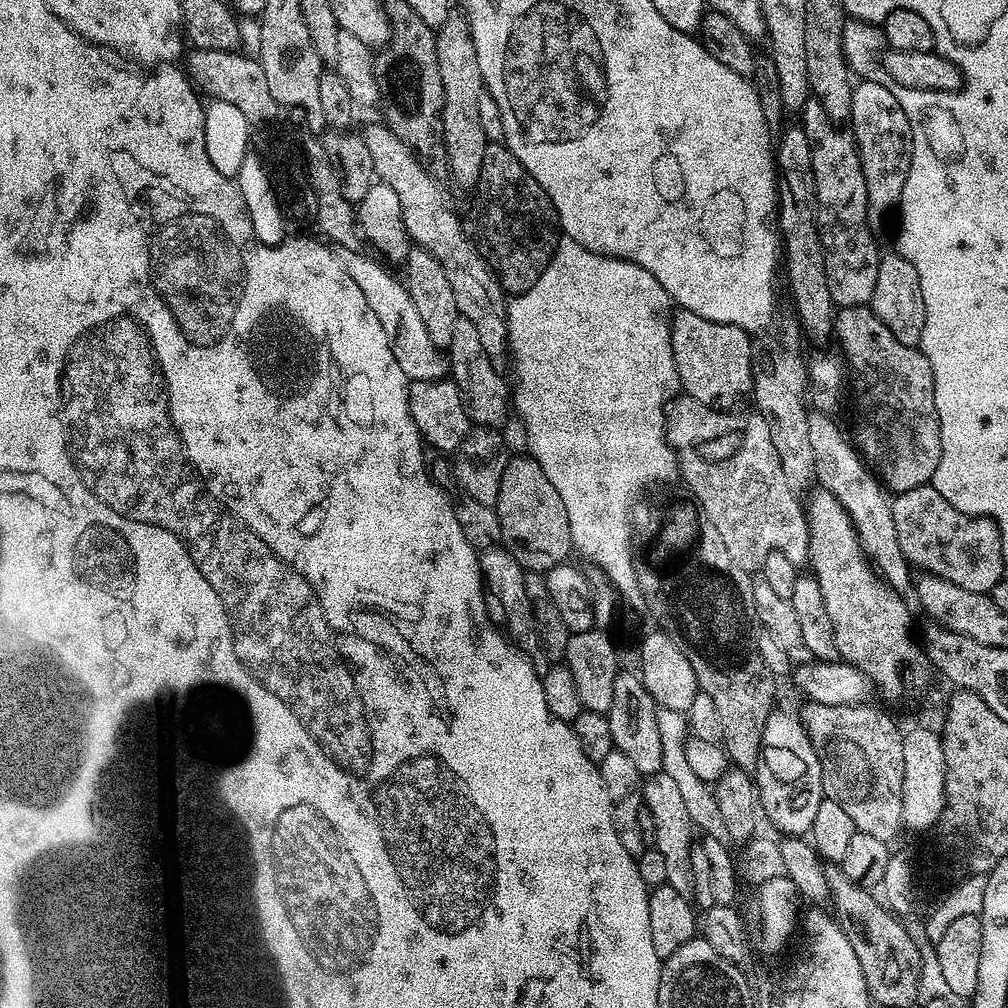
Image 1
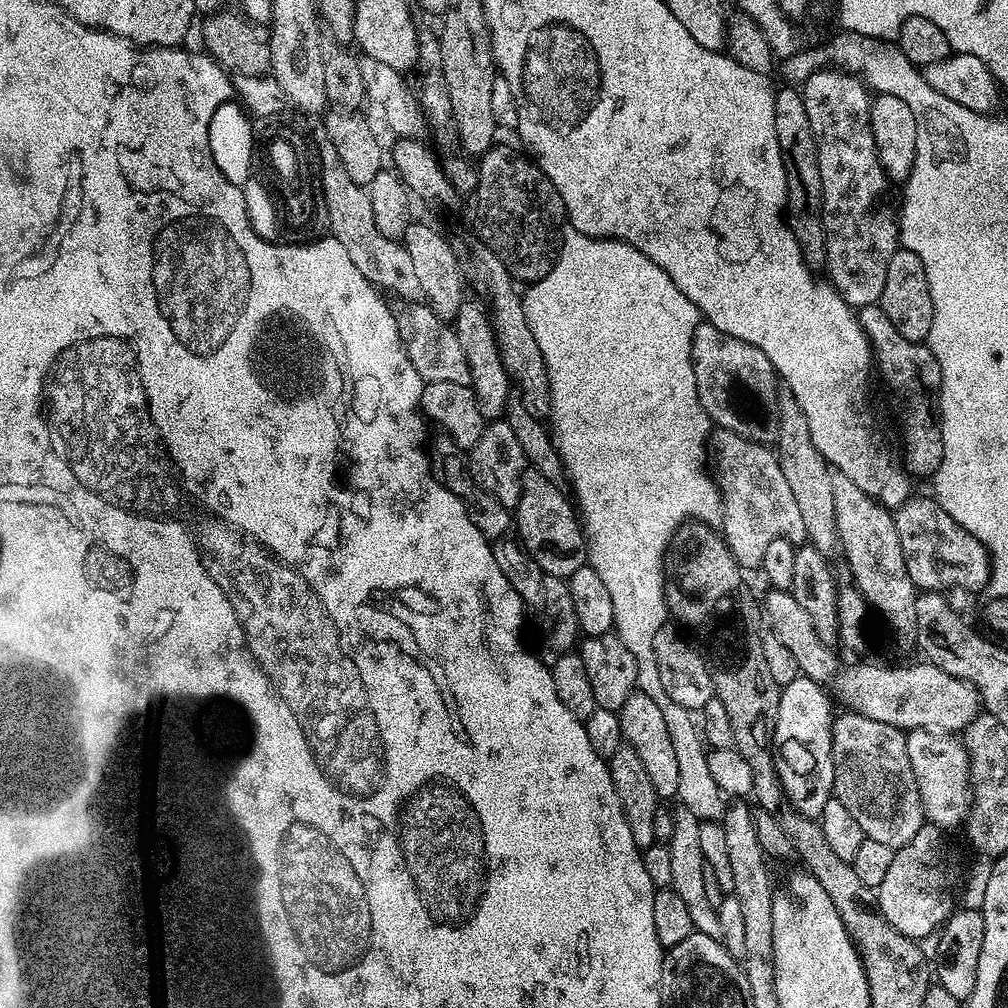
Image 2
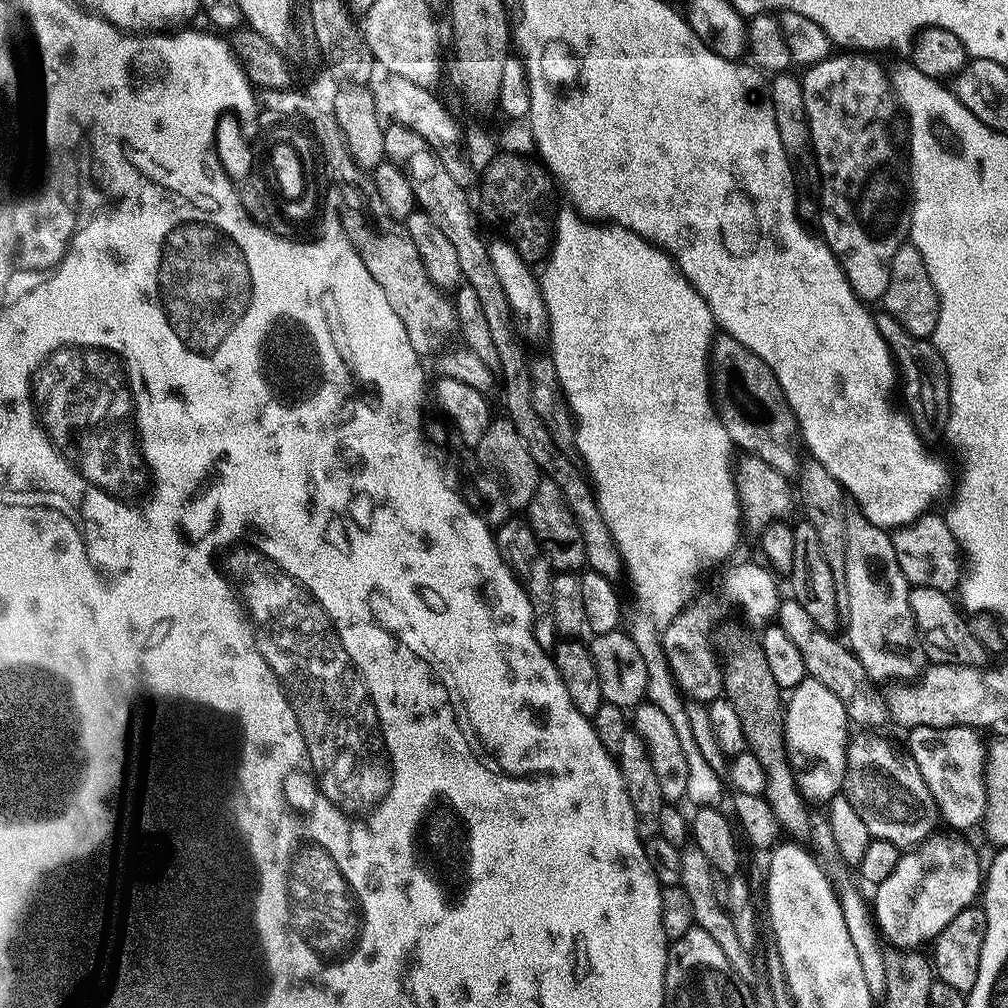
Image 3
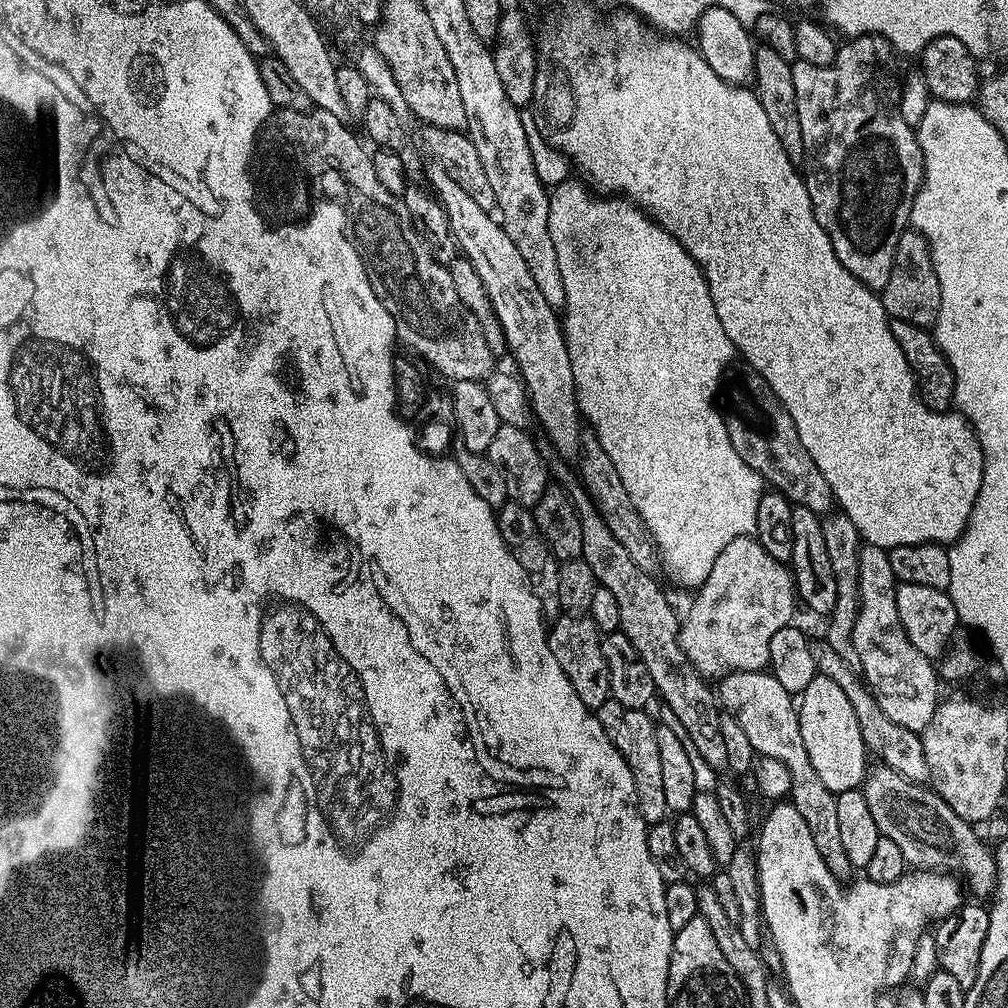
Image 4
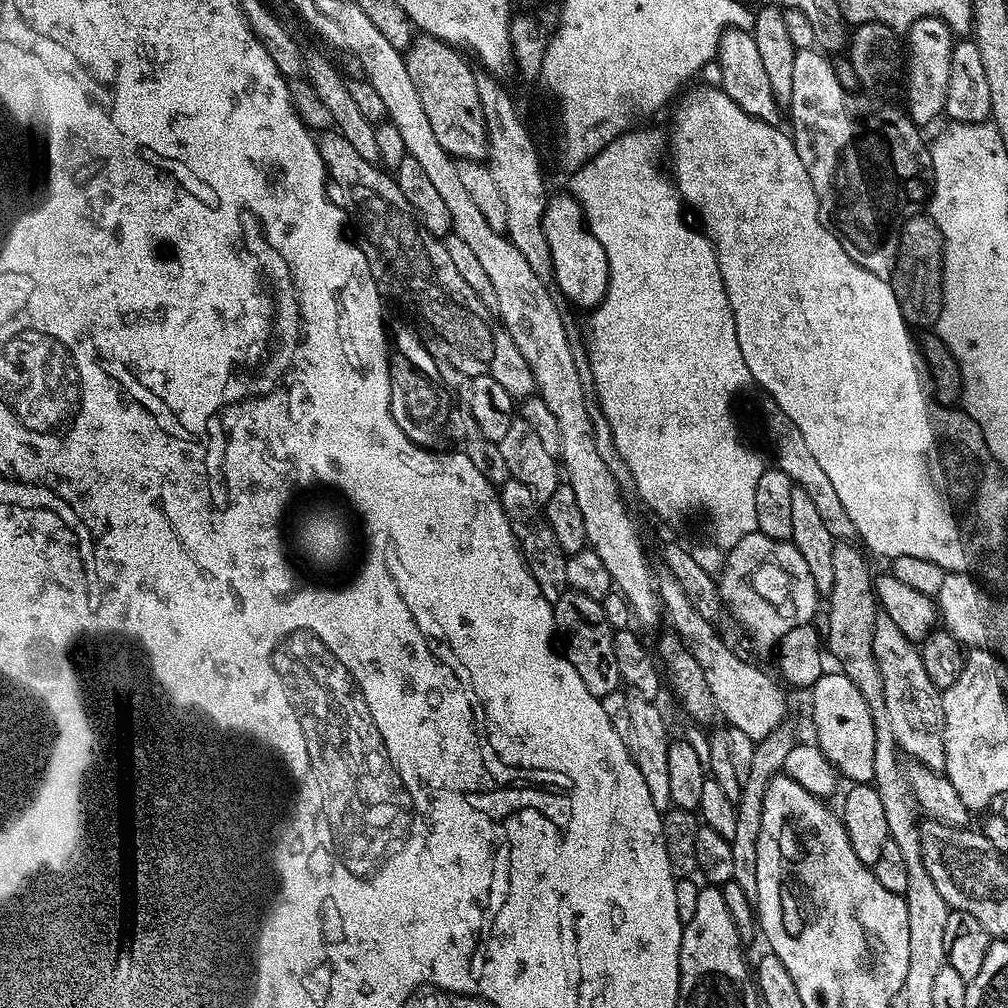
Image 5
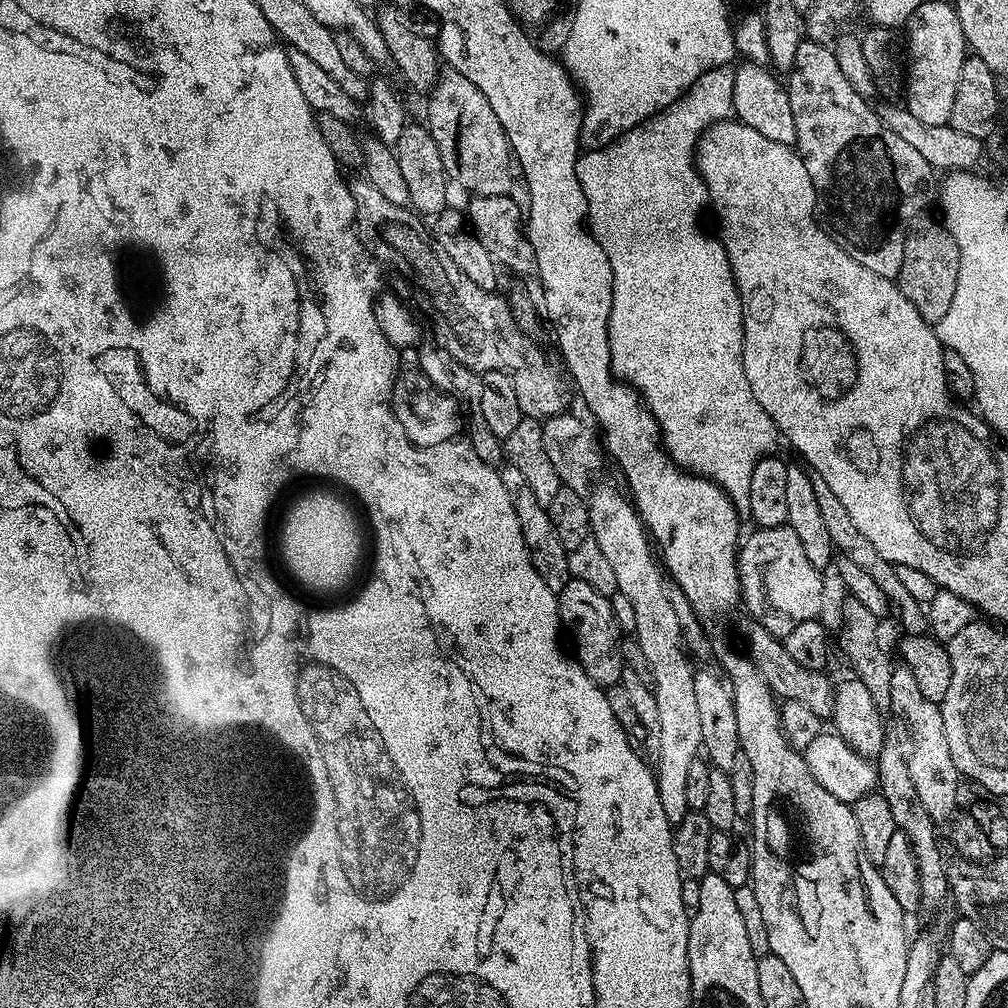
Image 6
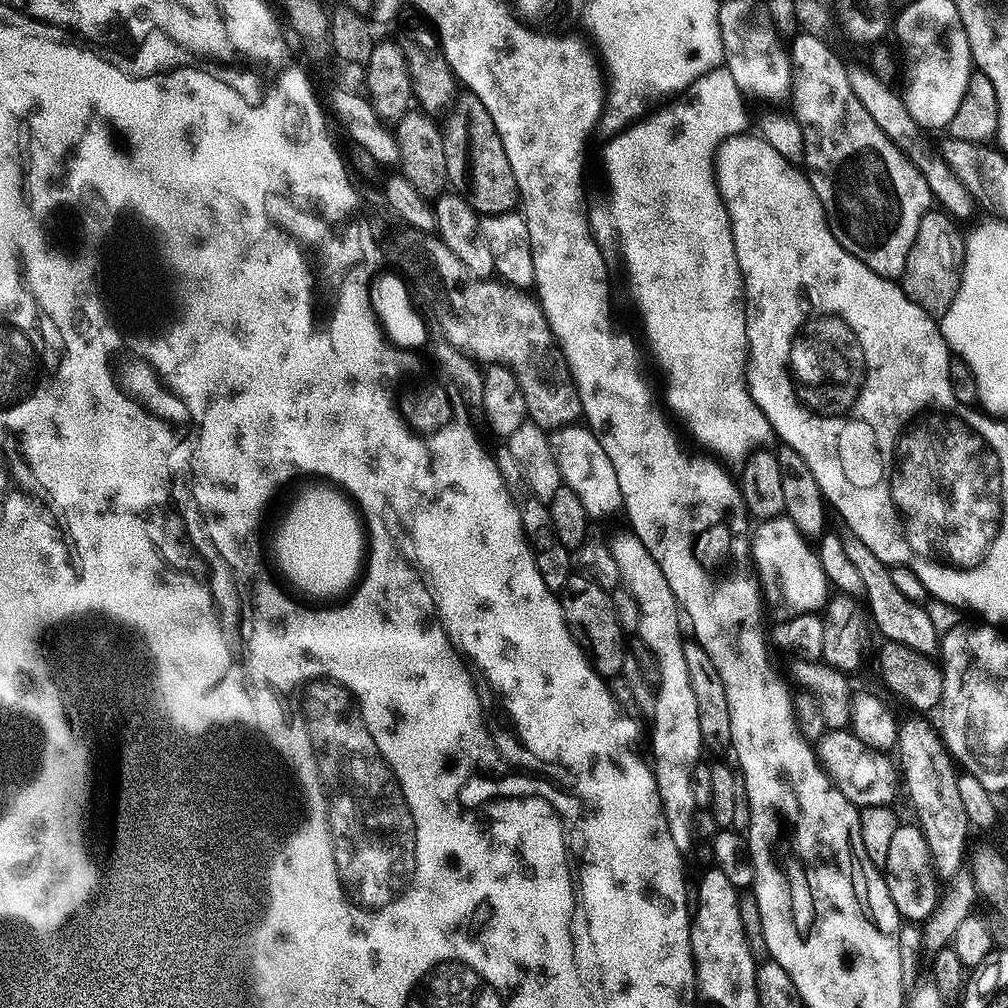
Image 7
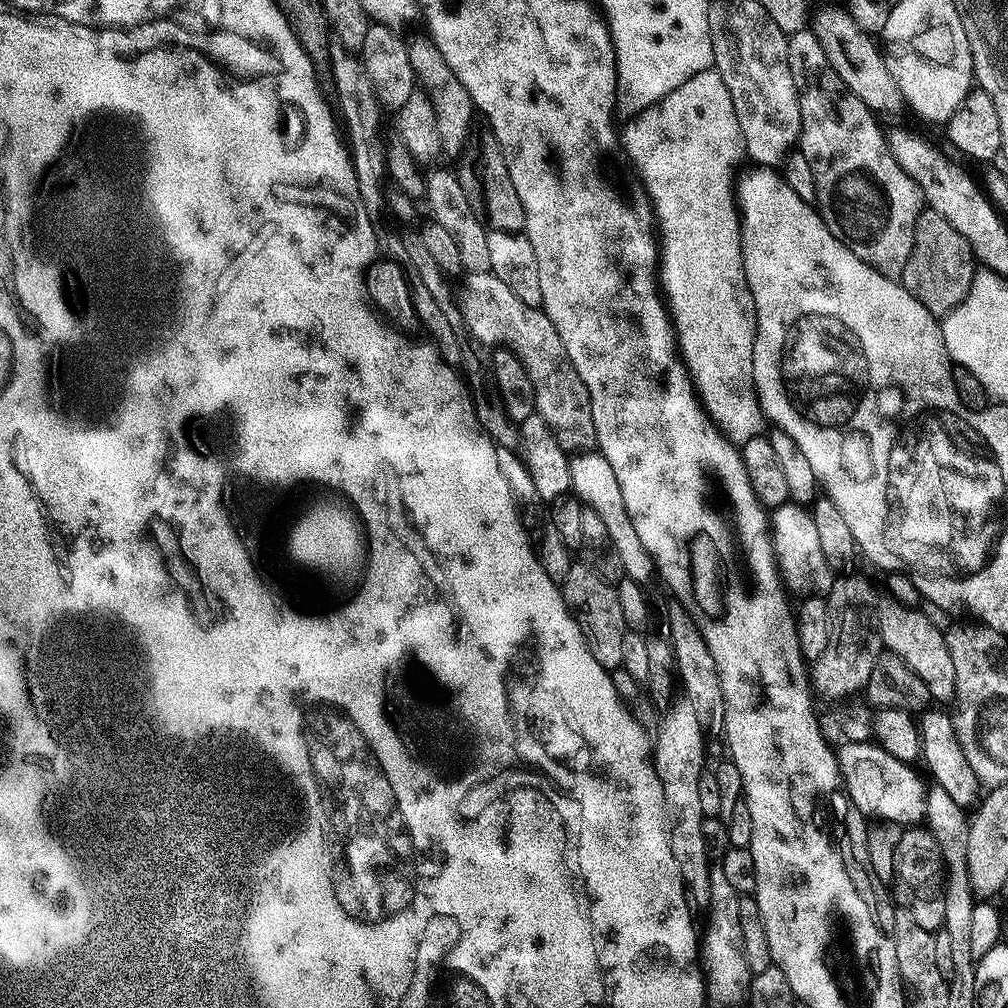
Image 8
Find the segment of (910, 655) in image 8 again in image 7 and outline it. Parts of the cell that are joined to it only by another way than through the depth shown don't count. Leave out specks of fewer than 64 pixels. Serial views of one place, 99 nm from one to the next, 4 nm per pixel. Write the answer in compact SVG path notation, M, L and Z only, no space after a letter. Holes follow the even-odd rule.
M852 538L847 541L846 558L850 558L854 570L858 570L858 578L862 578L864 587L862 596L866 601L875 631L879 635L881 632L885 641L893 640L922 656L931 657L938 648L938 634L930 622L927 607L924 604L915 604L913 600L908 600L906 594L902 594L902 590L898 590L898 586L894 586L894 578L889 565L881 562L861 540Z

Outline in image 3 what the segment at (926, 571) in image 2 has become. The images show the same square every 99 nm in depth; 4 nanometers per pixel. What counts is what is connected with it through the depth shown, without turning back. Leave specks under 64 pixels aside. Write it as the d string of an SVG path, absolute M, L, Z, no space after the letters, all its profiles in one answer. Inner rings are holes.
M925 514L913 524L905 525L891 533L892 545L894 546L894 558L898 558L898 566L902 566L902 574L906 574L909 585L918 588L933 588L949 594L957 591L962 575L962 553L956 545L954 534L948 528L948 521L943 515L932 516Z

